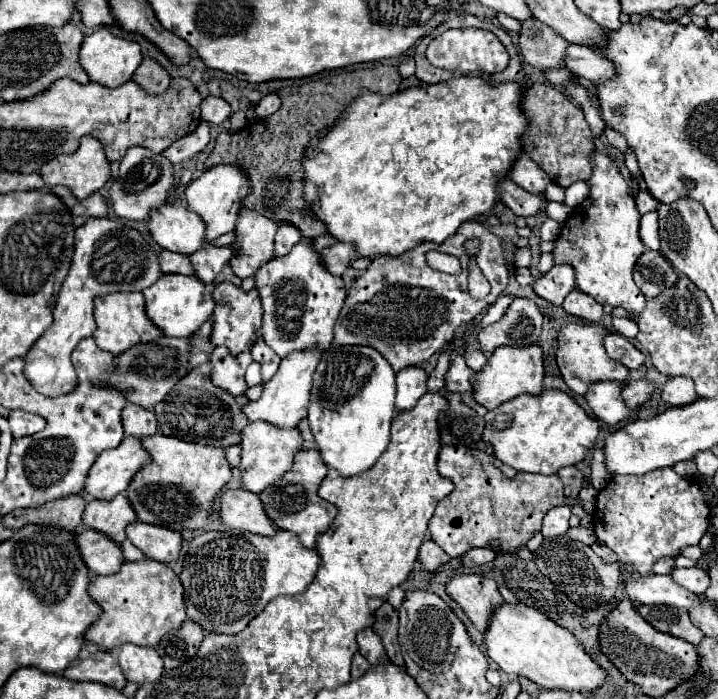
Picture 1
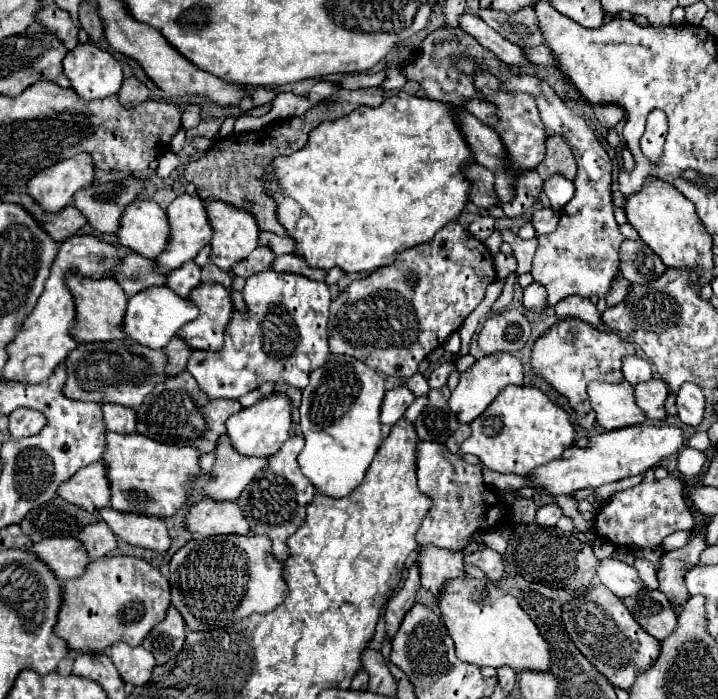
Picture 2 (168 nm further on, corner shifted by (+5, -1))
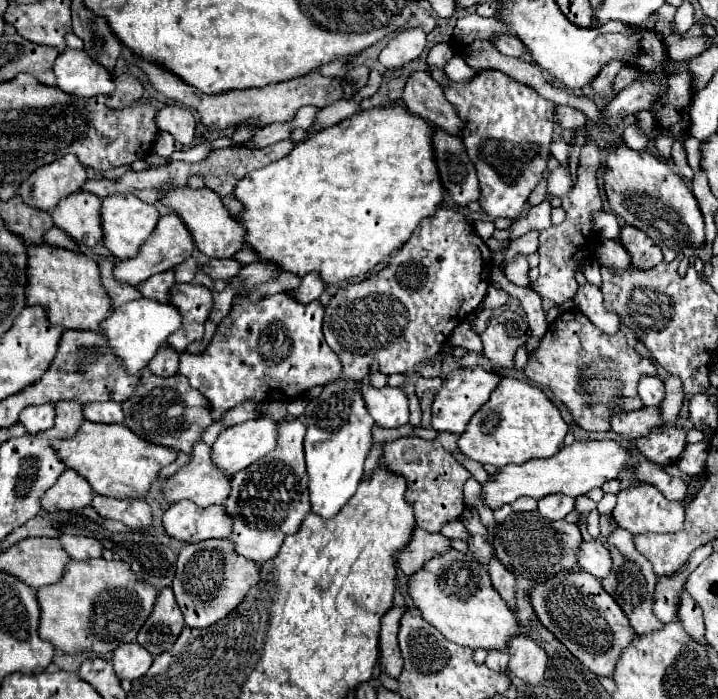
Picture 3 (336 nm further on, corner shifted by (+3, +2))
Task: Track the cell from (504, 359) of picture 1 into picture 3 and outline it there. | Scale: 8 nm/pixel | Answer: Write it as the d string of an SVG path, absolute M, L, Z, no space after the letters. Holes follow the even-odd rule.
M466 367L466 369L454 369L446 375L440 391L434 397L432 403L432 429L434 431L446 431L446 433L462 433L470 421L470 417L488 401L492 389L500 383L500 377L496 373L490 373L482 367Z

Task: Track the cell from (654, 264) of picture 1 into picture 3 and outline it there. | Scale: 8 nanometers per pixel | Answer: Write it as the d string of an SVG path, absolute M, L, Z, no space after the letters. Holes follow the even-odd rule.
M624 225L622 227L622 241L626 251L632 257L632 263L642 267L642 269L652 269L658 263L662 263L662 251L658 249L658 245L654 245L654 241L650 241L650 237L642 231L638 231L632 225Z

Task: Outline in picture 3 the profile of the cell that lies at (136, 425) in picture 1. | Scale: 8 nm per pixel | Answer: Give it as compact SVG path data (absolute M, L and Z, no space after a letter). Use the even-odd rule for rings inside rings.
M114 401L86 403L82 407L82 413L88 421L94 421L94 423L122 423L124 421L122 407L120 403L114 403Z

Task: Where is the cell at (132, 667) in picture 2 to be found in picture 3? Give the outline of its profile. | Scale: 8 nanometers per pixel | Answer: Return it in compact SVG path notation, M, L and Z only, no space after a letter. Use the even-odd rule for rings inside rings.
M132 641L132 643L120 645L114 651L112 665L114 665L114 673L120 679L132 681L132 679L142 677L150 669L152 655L146 649L142 649L142 645L138 645L136 641Z

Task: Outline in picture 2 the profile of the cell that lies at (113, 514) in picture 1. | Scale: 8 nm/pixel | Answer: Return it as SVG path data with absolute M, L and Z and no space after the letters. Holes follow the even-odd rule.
M98 520L96 524L88 524L88 528L84 528L84 532L80 532L78 540L86 546L86 550L88 550L92 560L102 558L110 550L118 548L116 536L108 528L108 524L104 524L104 520Z

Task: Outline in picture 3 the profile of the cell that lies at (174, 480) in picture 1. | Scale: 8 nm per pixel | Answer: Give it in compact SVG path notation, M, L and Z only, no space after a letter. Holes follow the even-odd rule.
M84 421L70 439L54 443L54 451L66 467L78 471L98 495L108 497L144 497L158 479L158 471L176 459L176 451L146 443L126 425L104 425Z

